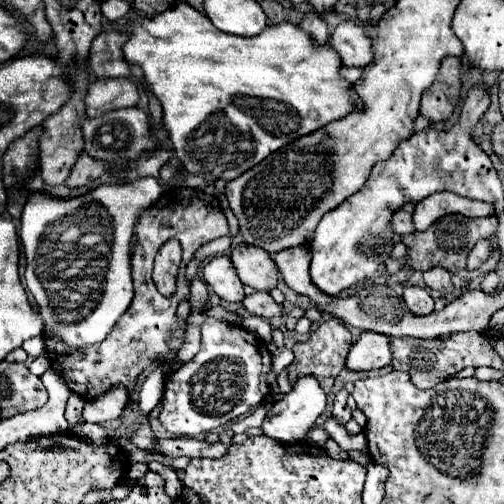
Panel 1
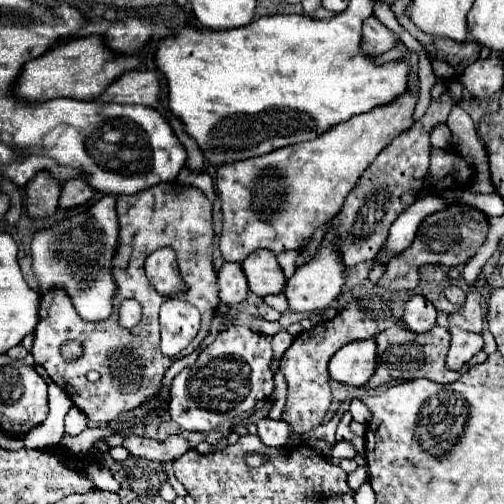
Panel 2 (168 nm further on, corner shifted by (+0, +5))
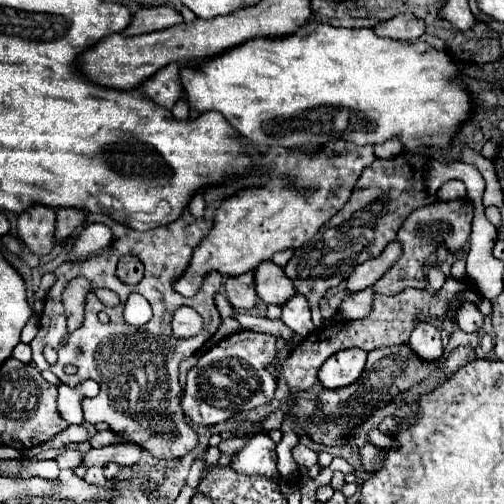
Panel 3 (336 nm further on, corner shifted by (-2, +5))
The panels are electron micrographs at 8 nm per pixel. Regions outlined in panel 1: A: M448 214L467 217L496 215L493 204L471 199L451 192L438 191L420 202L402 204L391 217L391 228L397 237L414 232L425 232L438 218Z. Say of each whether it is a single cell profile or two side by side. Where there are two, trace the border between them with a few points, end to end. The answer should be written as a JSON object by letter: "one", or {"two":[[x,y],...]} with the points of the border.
{"A":{"two":[[416,203],[411,215],[414,230]]}}

